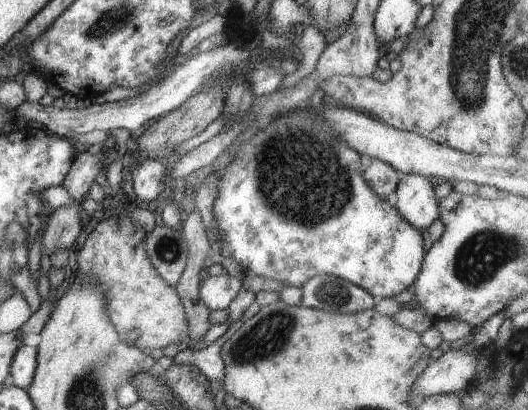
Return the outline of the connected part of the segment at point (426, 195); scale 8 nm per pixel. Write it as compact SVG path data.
M404 174L395 188L393 207L403 219L421 231L429 229L440 216L435 186L433 179L419 174Z

